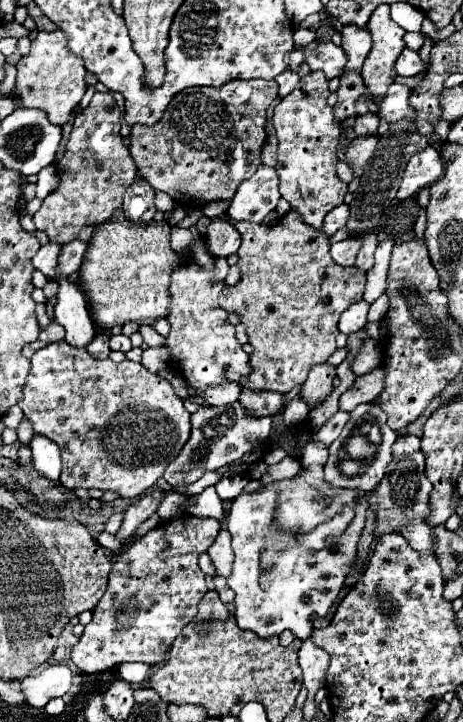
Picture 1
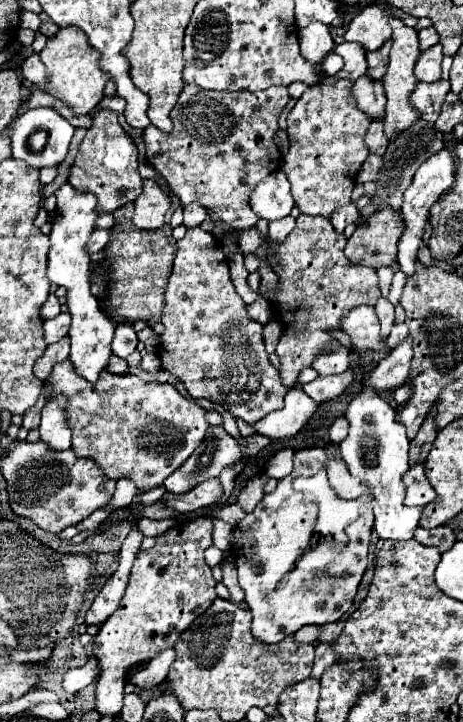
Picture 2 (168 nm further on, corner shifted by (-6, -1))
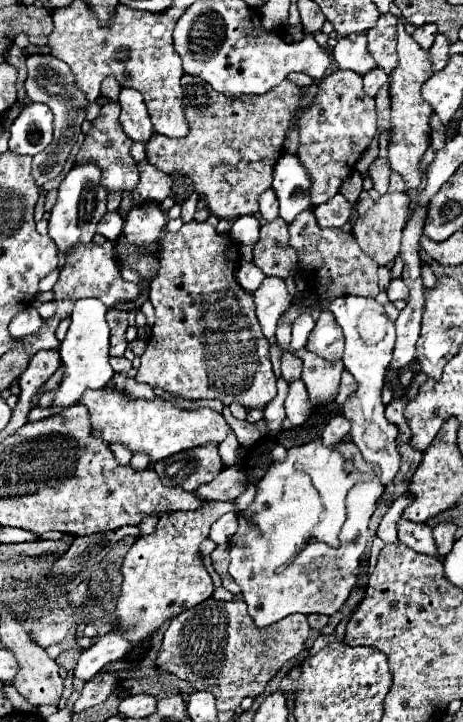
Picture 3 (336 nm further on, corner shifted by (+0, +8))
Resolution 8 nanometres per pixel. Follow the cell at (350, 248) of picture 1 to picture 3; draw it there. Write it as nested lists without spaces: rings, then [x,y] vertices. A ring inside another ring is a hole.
[[[406,192],[384,194],[372,204],[372,208],[362,218],[356,218],[356,222],[352,226],[352,234],[358,242],[358,246],[380,266],[388,266],[390,262],[394,262],[394,258],[400,252],[400,236],[402,236],[402,230],[406,226],[408,214],[410,214],[410,202],[412,202],[412,198]]]

